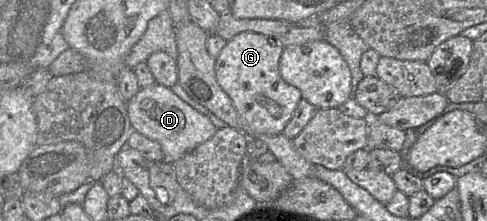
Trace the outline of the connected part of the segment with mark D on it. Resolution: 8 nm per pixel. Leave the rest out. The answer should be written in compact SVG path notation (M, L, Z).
M158 83L140 88L137 94L126 102L126 107L132 130L158 142L164 154L164 161L169 163L177 161L209 140L217 131L208 117L184 102L170 88Z

